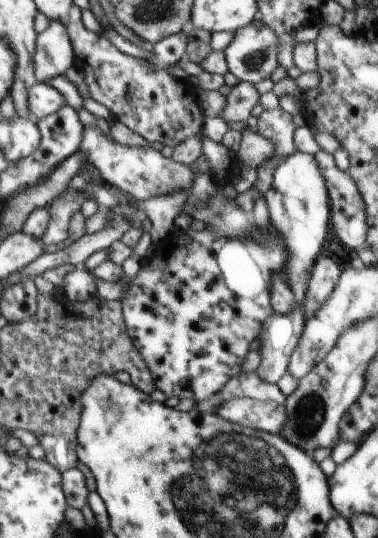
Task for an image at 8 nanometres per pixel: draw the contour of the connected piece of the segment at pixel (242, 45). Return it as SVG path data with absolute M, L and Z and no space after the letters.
M251 23L245 29L236 32L232 43L225 51L228 67L240 81L253 85L272 79L282 66L279 52L284 40L279 34L265 25Z

